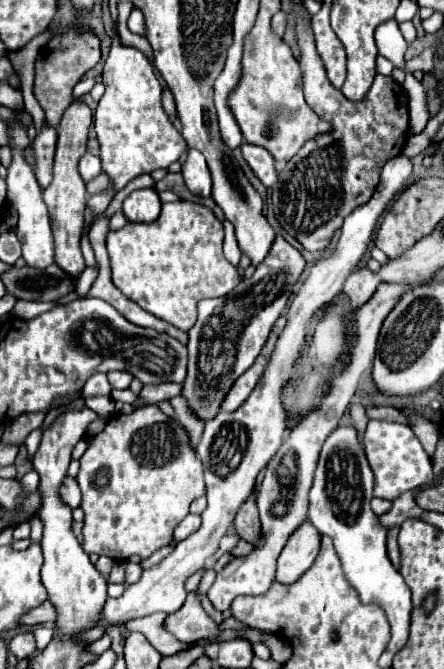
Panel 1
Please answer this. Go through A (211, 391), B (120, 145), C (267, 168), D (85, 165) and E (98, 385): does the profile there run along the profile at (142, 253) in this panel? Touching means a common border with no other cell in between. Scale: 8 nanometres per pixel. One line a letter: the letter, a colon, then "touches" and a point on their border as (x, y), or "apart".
A: touches (208, 298)
B: apart
C: apart
D: apart
E: apart

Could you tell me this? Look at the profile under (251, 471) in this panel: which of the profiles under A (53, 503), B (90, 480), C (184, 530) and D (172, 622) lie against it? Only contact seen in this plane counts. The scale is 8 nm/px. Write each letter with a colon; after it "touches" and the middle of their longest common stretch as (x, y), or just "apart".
A: touches (100, 610)
B: touches (202, 469)
C: touches (192, 532)
D: touches (180, 606)

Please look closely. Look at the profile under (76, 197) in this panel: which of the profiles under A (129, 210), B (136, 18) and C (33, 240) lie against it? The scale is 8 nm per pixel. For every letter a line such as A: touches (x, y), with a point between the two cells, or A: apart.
A: apart
B: apart
C: touches (50, 224)

